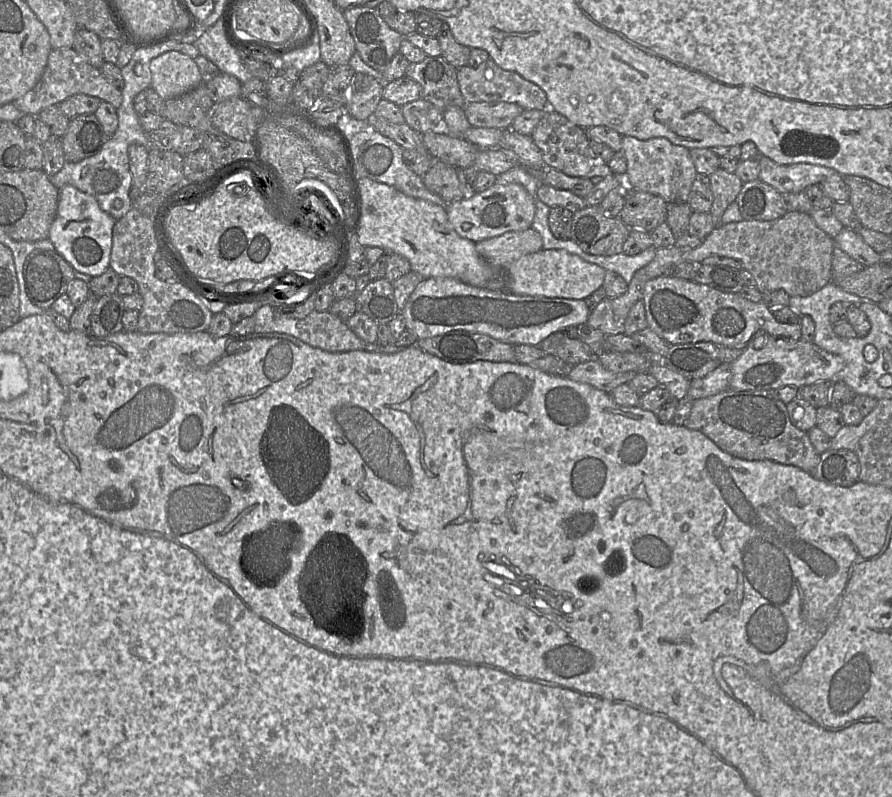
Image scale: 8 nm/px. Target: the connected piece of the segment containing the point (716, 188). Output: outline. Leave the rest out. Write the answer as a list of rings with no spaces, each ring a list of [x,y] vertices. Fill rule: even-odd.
[[[718,168],[708,177],[713,193],[713,204],[709,212],[717,226],[721,224],[721,217],[727,207],[736,201],[743,182],[735,173],[729,173],[722,168]]]

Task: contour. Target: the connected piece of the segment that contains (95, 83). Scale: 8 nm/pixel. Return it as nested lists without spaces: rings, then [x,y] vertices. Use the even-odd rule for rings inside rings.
[[[61,47],[51,50],[46,68],[38,83],[13,103],[24,114],[37,117],[45,108],[58,105],[75,94],[97,97],[110,103],[116,109],[123,100],[122,91],[111,84],[102,75],[100,69],[92,66],[85,57],[79,55],[72,47]]]

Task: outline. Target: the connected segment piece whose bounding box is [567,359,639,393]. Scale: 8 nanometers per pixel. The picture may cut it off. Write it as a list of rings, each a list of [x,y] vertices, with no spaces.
[[[593,359],[573,366],[567,378],[610,393],[619,385],[629,383],[637,374],[639,373],[610,372],[601,365],[598,359]]]

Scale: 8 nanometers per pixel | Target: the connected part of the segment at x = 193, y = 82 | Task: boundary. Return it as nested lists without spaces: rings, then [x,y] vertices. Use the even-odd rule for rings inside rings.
[[[168,51],[150,62],[151,87],[164,99],[178,97],[202,85],[194,59],[179,51]]]

